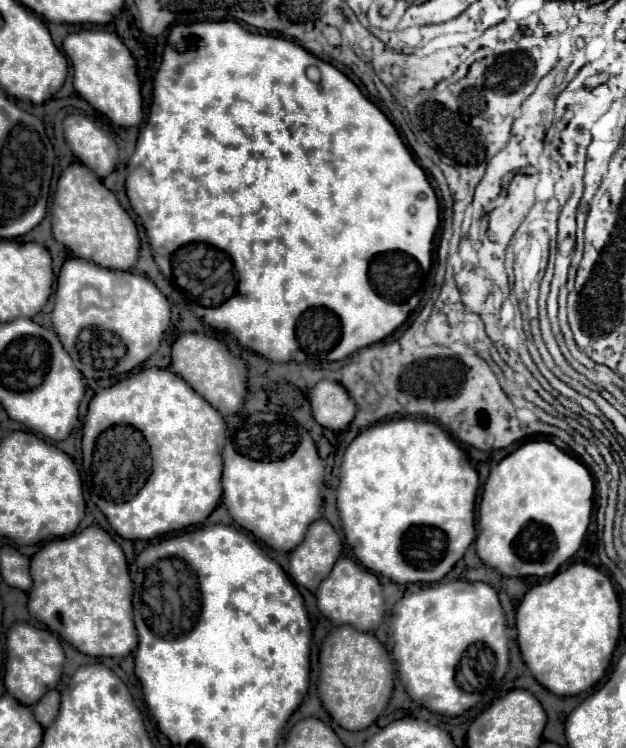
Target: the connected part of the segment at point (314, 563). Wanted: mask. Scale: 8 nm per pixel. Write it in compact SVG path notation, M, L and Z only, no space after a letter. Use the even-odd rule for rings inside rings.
M319 518L309 526L305 540L291 552L289 576L297 584L315 592L321 580L329 576L339 554L341 554L339 534L325 518Z

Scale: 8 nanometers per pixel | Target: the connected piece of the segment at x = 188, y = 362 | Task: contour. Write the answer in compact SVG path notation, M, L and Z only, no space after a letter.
M181 334L171 346L171 364L169 370L179 374L199 396L203 396L215 410L221 414L235 414L247 392L247 372L239 368L235 356L215 338L201 334Z

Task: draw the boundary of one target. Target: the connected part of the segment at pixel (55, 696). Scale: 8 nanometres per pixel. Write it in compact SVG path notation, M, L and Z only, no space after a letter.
M49 690L49 692L43 696L43 700L39 700L39 702L33 706L35 718L39 720L39 724L43 724L43 728L47 728L47 726L55 720L55 716L57 716L57 712L59 712L59 698L61 698L59 690Z

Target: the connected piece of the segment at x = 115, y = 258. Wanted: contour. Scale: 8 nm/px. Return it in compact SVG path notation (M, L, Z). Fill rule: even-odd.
M73 162L61 174L51 208L51 226L57 242L65 244L75 256L91 260L103 268L131 270L139 254L135 222L121 208L117 196L107 190L87 166Z

